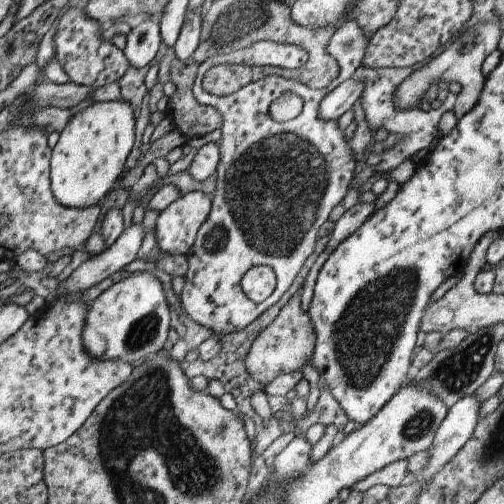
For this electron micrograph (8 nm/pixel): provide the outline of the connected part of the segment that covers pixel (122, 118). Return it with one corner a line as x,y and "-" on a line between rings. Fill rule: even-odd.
93,101
87,108
80,110
67,122
59,132
59,140
51,150
51,191
54,198
65,207
86,208
110,192
116,184
120,173
134,146
135,112
128,101

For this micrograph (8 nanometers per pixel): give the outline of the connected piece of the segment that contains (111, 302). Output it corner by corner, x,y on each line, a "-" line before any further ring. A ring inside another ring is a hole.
141,267
139,274
120,280
101,293
89,305
81,337
83,347
91,357
100,361
123,360
132,364
132,362
145,362
151,354
164,348
172,318
170,317
169,303
166,300
163,284
152,273
152,269
152,267

